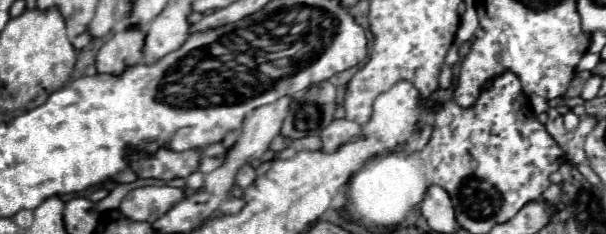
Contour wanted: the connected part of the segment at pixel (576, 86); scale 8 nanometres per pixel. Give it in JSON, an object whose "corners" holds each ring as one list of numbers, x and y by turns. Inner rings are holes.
{"corners":[[576,73,576,77,572,79,572,83,570,83,568,91,566,91,566,97,578,97,580,91,582,91,584,81,586,81,588,77,590,77,590,73]]}

